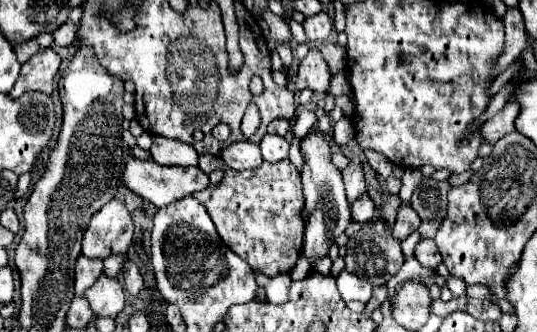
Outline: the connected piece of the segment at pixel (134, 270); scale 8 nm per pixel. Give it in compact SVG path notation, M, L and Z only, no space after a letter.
M125 260L123 262L123 284L125 284L125 290L131 294L131 296L137 296L141 290L143 290L143 276L139 274L139 268L133 260Z

